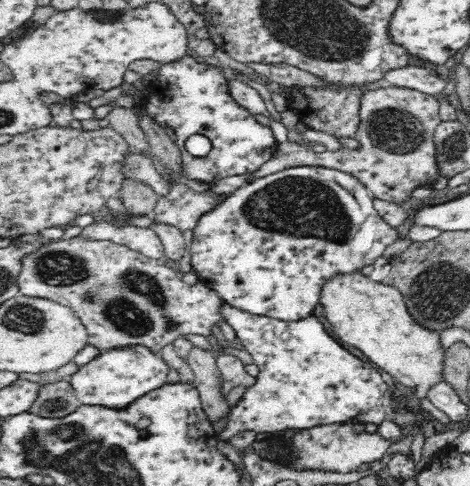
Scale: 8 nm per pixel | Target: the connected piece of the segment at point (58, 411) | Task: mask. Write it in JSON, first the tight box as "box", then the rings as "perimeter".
{"box":[29,380,83,417],"perimeter":[[[66,380],[40,385],[37,392],[38,396],[29,411],[43,417],[65,417],[83,405]]]}

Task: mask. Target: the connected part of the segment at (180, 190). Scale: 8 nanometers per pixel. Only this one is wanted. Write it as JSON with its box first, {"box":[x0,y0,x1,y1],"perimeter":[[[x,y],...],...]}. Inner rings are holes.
{"box":[153,184,218,232],"perimeter":[[[174,184],[168,196],[160,197],[153,216],[154,225],[174,226],[182,232],[197,226],[199,219],[218,204],[216,198],[198,194],[185,185]]]}

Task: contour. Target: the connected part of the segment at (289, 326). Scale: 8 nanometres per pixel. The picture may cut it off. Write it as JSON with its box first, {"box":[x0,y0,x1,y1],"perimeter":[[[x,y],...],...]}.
{"box":[219,305,431,444],"perimeter":[[[227,305],[223,310],[226,321],[234,329],[238,340],[253,358],[253,363],[259,366],[259,373],[253,384],[228,413],[226,426],[219,433],[219,439],[230,444],[242,432],[272,432],[278,433],[284,428],[312,428],[317,426],[337,425],[342,423],[374,424],[394,422],[402,430],[412,428],[414,433],[431,420],[423,410],[414,410],[408,395],[394,396],[388,383],[381,377],[375,362],[364,362],[348,349],[342,348],[342,343],[336,342],[324,328],[324,324],[316,316],[308,316],[300,321],[282,321],[274,318],[249,314],[243,310]]]}

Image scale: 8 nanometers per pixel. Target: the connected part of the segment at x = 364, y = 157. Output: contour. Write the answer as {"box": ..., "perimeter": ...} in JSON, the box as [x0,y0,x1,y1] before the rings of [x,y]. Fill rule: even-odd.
{"box":[250,86,443,205],"perimeter":[[[388,86],[376,90],[364,90],[361,91],[360,96],[358,96],[358,124],[356,124],[356,130],[354,130],[354,134],[352,134],[352,136],[356,138],[356,142],[358,142],[358,148],[347,148],[346,146],[342,145],[339,150],[326,150],[322,153],[316,153],[312,151],[311,148],[306,148],[298,143],[290,143],[289,141],[286,141],[285,143],[280,143],[277,145],[277,149],[273,152],[273,157],[269,161],[265,162],[256,172],[252,173],[253,177],[250,180],[252,180],[254,177],[266,176],[266,174],[274,174],[274,172],[278,172],[292,166],[325,166],[326,168],[334,168],[336,170],[346,171],[348,174],[354,175],[358,181],[366,185],[368,191],[370,191],[375,201],[380,200],[396,205],[404,204],[404,202],[410,202],[410,200],[412,200],[412,192],[414,192],[416,188],[425,188],[425,186],[426,189],[433,188],[434,182],[440,178],[440,175],[443,176],[437,163],[437,148],[435,142],[433,141],[434,131],[441,121],[441,116],[439,115],[439,100],[434,95],[424,94],[423,92],[418,92],[418,90],[411,88],[395,86]]]}

